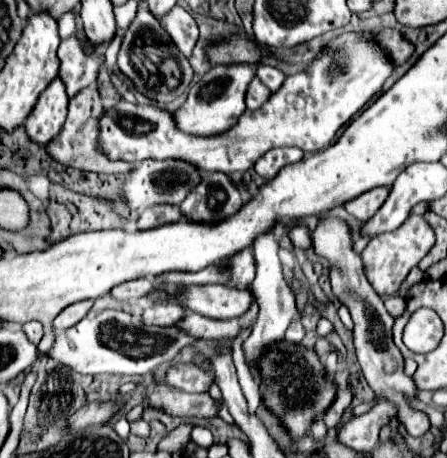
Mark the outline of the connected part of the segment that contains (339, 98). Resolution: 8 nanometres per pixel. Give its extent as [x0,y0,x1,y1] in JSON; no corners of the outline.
[101,32,393,174]

